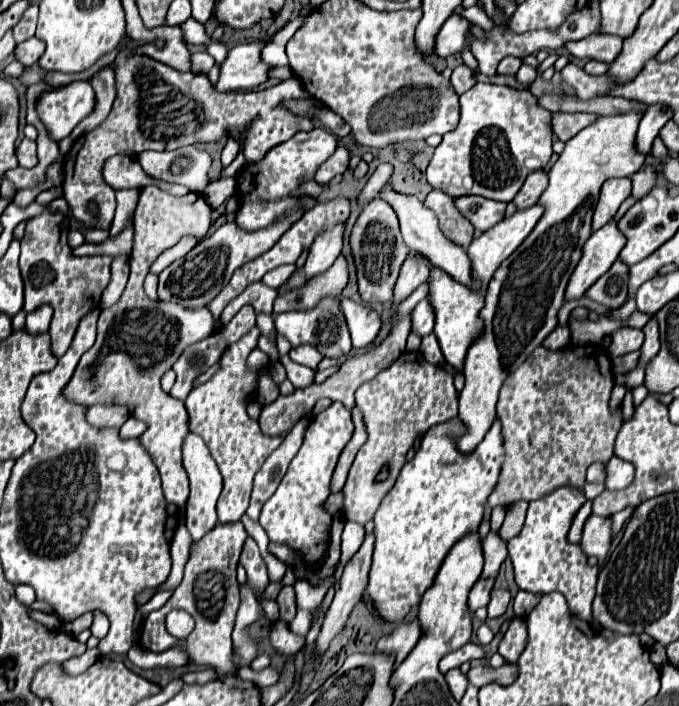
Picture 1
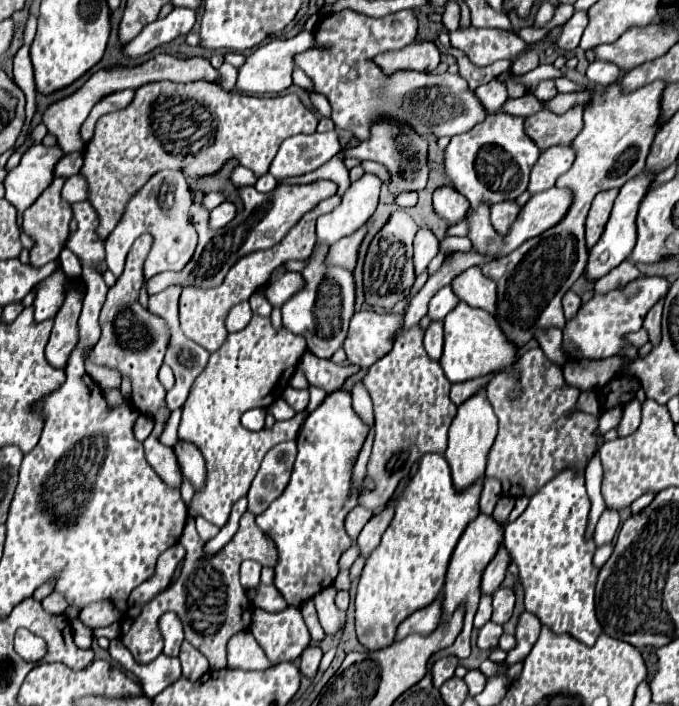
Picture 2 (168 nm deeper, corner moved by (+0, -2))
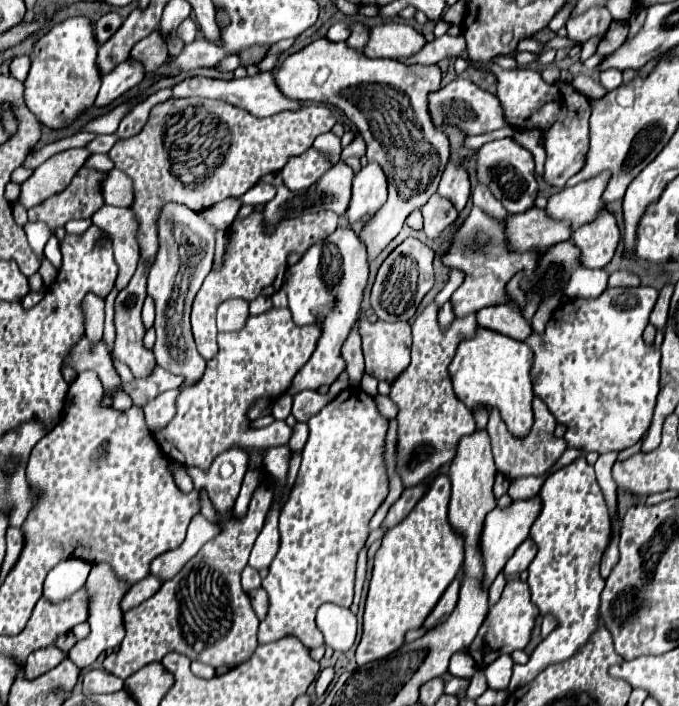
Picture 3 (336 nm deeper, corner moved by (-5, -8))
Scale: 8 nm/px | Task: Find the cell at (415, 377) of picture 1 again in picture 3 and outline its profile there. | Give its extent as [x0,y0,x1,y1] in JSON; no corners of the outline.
[389,303,475,487]

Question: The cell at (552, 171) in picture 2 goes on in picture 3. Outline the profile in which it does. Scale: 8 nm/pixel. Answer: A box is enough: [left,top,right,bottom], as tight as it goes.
[495,67,589,189]

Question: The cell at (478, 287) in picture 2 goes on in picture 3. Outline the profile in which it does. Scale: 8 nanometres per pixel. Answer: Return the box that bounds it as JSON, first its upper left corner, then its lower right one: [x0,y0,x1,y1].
[477,301,531,341]

